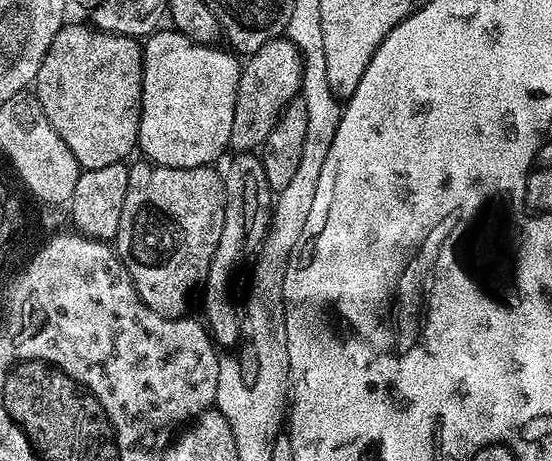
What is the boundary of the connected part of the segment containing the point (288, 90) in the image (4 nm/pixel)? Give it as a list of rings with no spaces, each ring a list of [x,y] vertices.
[[[289,39],[269,41],[251,55],[243,65],[240,84],[237,85],[229,149],[236,154],[259,149],[278,121],[283,108],[299,95],[301,84],[301,54]]]

